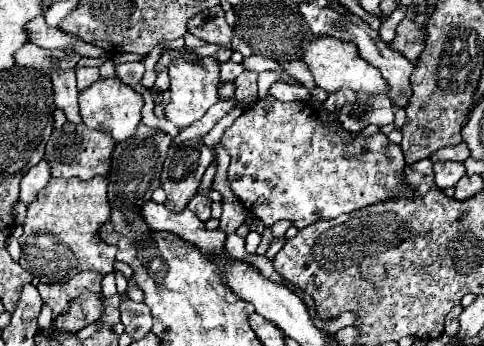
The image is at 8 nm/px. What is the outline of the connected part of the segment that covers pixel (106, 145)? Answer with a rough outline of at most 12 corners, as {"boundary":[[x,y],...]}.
{"boundary":[[66,123],[48,139],[52,177],[108,177],[116,143]]}

